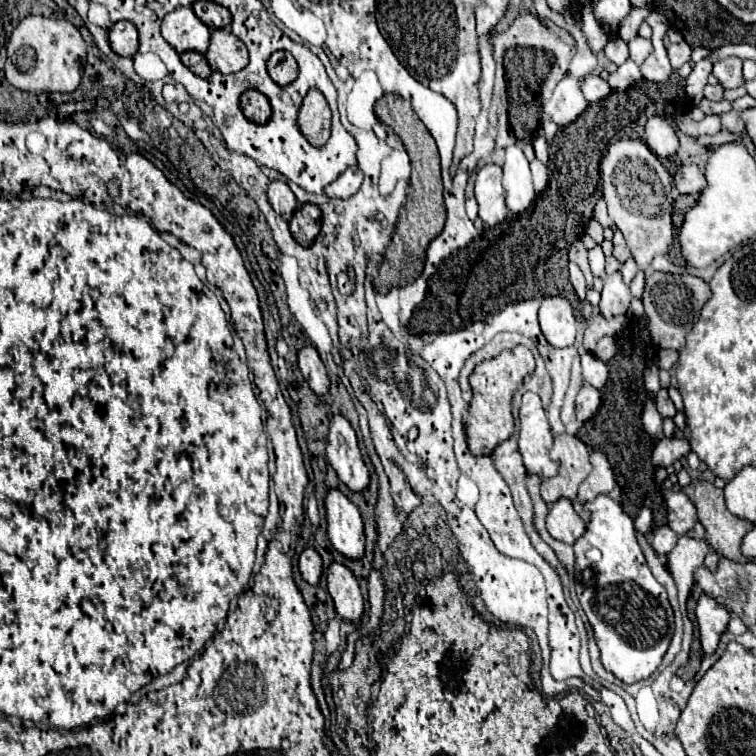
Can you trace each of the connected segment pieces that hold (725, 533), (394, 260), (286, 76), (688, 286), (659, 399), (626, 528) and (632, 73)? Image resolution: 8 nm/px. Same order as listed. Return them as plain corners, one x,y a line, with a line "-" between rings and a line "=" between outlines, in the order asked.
710,482
696,484
694,506
698,510
698,520
706,528
706,542
710,548
722,558
744,564
746,560
740,554
740,542
744,530
752,528
752,522
730,514
724,504
722,490
=
384,94
376,106
376,116
386,122
404,142
406,152
410,156
410,164
412,164
412,192
406,198
404,204
404,214
398,218
396,222
396,230
392,234
392,240
386,248
384,260
378,268
378,278
376,278
376,290
378,292
388,292
390,286
404,286
414,282
422,268
424,268
424,252
428,242
438,236
444,228
444,220
446,220
446,208
444,208
444,200
442,200
442,178
440,178
440,156
438,156
438,148
436,142
432,140
430,132
424,128
424,124
420,124
420,118
416,116
416,112
412,112
412,106
408,104
408,100
396,96
396,94
=
278,50
268,60
268,74
276,84
288,86
298,76
298,64
290,52
=
654,272
652,276
648,276
642,302
644,302
646,316
650,320
648,330
650,330
652,340
660,348
670,348
670,350
684,348
684,338
688,334
688,328
692,328
692,324
700,320
700,312
704,304
710,300
710,296
712,296
710,286
704,280
690,274
674,276
674,274
=
662,388
656,396
656,404
658,404
658,412
662,418
672,418
676,414
676,408
672,404
672,400
668,398
668,392
=
606,494
596,496
596,500
584,504
584,508
590,510
590,522
586,526
586,532
574,542
576,596
592,626
594,640
600,650
602,666
608,672
612,672
618,680
622,680
624,684
632,684
642,678
648,678
660,666
660,660
662,660
662,656
670,644
672,632
674,632
674,614
668,604
664,586
658,584
658,580
652,576
652,572
646,566
646,560
644,560
642,550
634,536
632,518
628,514
624,514
620,504
616,504
=
626,60
624,64
618,66
618,70
614,74
610,74
608,84
610,84
612,90
626,90
632,84
636,84
638,80
642,80
640,68
632,60

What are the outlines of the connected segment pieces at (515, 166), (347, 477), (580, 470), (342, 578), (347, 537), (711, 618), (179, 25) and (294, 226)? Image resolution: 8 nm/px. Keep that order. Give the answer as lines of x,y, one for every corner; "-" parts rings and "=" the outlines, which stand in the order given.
516,144
506,148
506,160
502,170
504,170
502,186
506,190
506,206
511,215
522,214
532,204
536,194
532,188
528,160
524,158
524,152
=
342,414
330,416
328,440
326,440
326,458
336,470
338,478
350,490
364,490
370,482
368,468
362,462
360,448
356,442
356,432
=
560,434
554,438
554,446
550,450
552,460
560,462
560,470
554,478
542,480
540,494
546,504
556,502
558,498
574,500
580,482
588,476
588,446
570,434
=
332,562
328,568
328,592
334,600
336,612
344,620
350,620
350,622
360,620
364,612
364,600
352,570
348,570
340,562
=
332,488
324,496
324,510
332,546
346,558
360,558
364,554
364,526
358,508
=
702,594
696,606
696,620
698,620
698,630
700,630
700,642
704,654
712,654
718,646
720,634
726,630
728,624
728,610
718,604
712,596
=
188,6
172,10
162,20
162,36
178,54
188,50
206,54
210,44
210,28
=
302,204
290,220
290,232
302,246
312,246
314,238
320,232
320,224
322,224
320,208
316,204

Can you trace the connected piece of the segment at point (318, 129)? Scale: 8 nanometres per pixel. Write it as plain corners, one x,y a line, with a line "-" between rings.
310,90
300,106
296,122
312,146
322,148
328,142
330,118
330,108
324,96
318,90

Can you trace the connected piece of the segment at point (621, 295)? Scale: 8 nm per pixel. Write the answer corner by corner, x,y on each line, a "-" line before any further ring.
614,272
612,276
608,276
604,280
602,300
600,300
600,312
604,318
614,318
614,316
626,314
630,308
630,300
632,300
630,290
622,282
620,272

